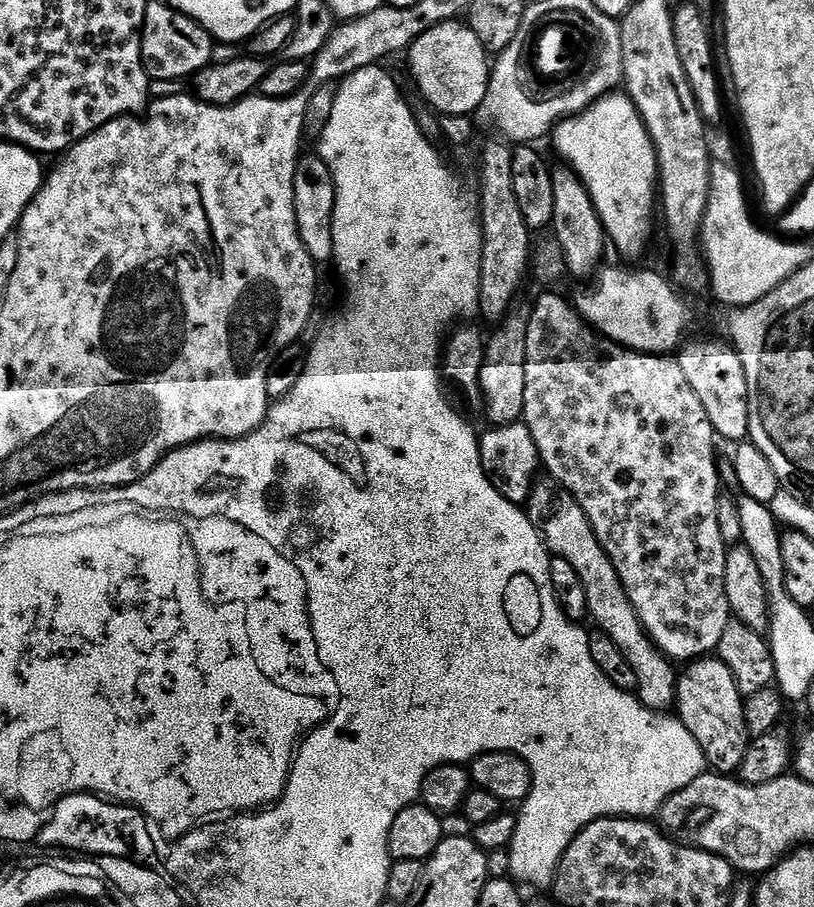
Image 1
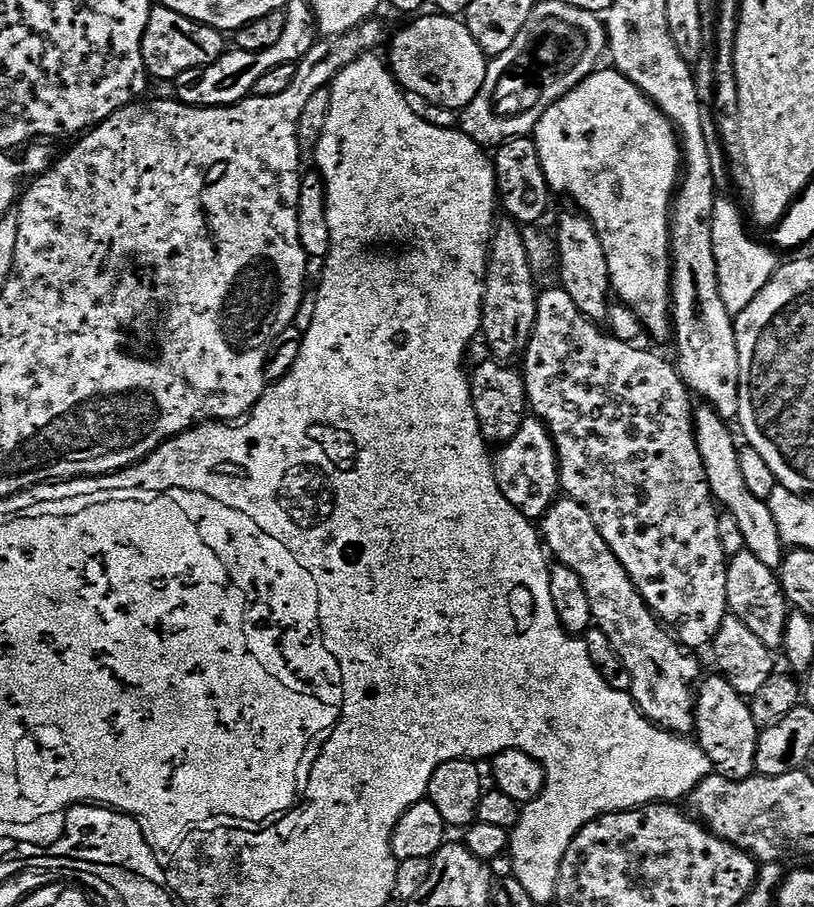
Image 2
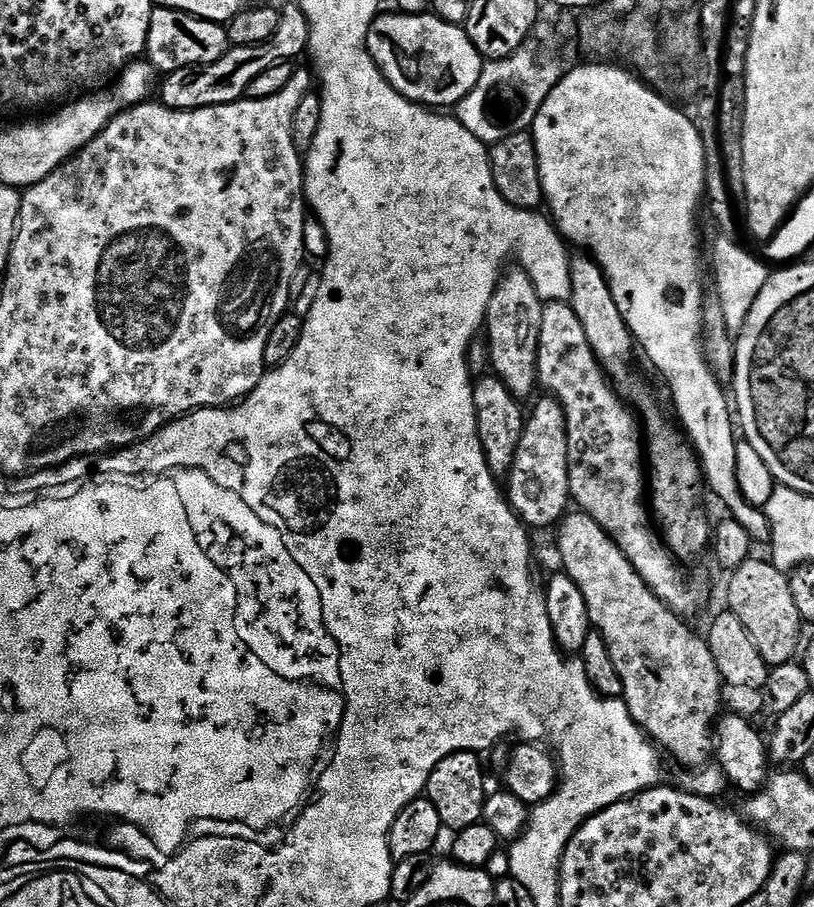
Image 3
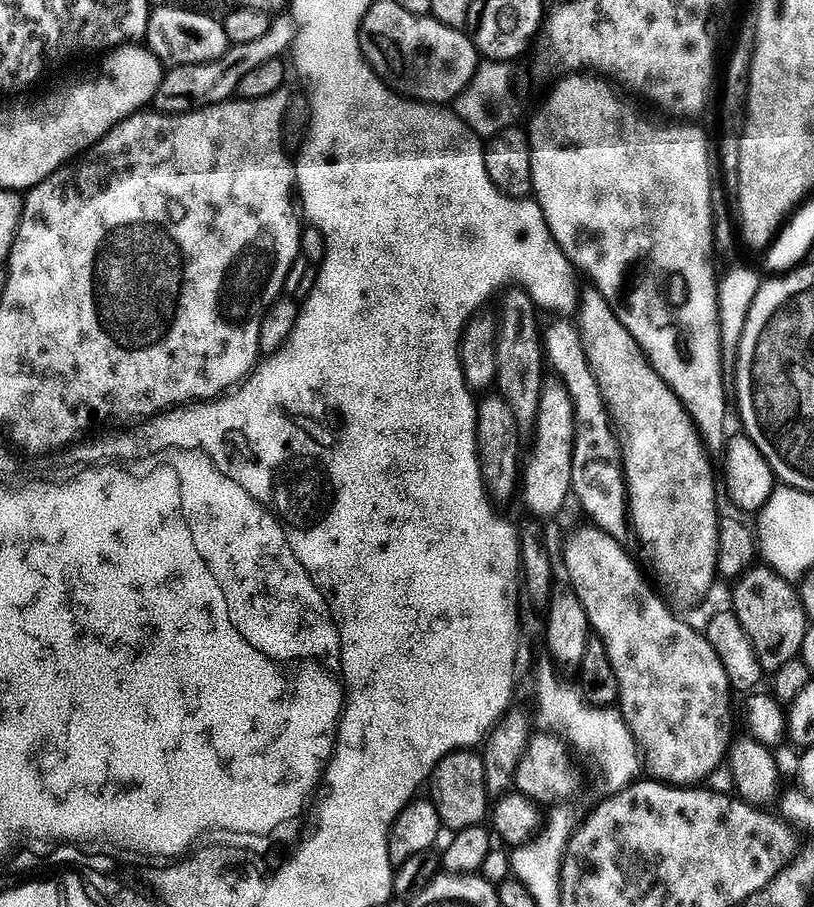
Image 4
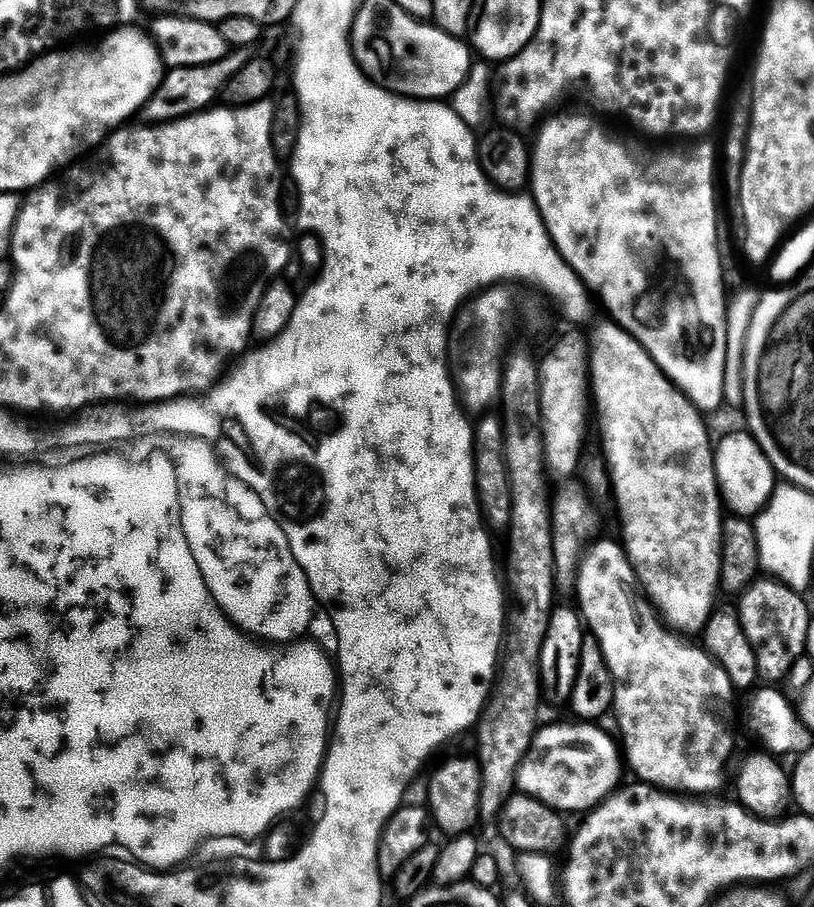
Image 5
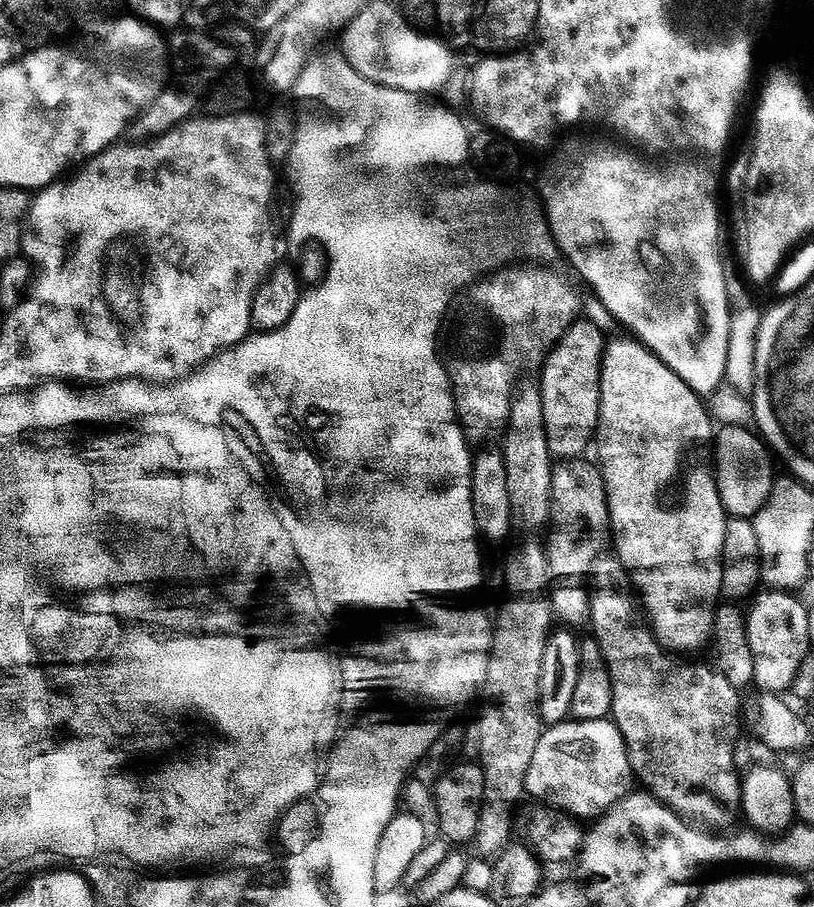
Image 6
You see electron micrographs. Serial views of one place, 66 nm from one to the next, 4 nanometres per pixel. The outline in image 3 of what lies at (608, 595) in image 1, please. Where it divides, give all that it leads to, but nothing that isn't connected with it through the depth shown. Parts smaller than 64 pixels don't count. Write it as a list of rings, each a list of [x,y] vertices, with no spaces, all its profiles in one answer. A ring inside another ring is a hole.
[[[572,510],[560,520],[558,529],[563,571],[578,584],[578,589],[582,590],[592,627],[602,634],[610,650],[610,658],[614,658],[614,666],[618,674],[622,674],[622,699],[630,710],[632,721],[642,729],[657,749],[665,753],[668,751],[682,767],[692,768],[691,770],[703,769],[711,761],[708,759],[713,759],[717,745],[714,729],[722,715],[722,681],[707,639],[703,635],[695,636],[688,628],[682,629],[680,637],[676,637],[676,613],[651,592],[646,582],[642,582],[634,566],[630,566],[626,554],[618,550],[616,543],[605,534],[602,526],[598,526],[598,522],[594,522],[594,518],[579,510]]]

